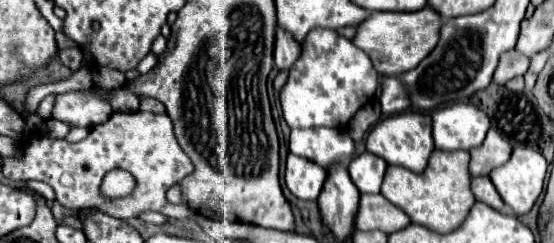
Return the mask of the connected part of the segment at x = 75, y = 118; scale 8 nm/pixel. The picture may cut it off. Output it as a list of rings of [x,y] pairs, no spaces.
[[[80,91],[62,93],[56,97],[52,117],[58,121],[72,123],[76,127],[92,127],[104,123],[112,115],[112,107],[98,99],[96,95],[86,95]]]

